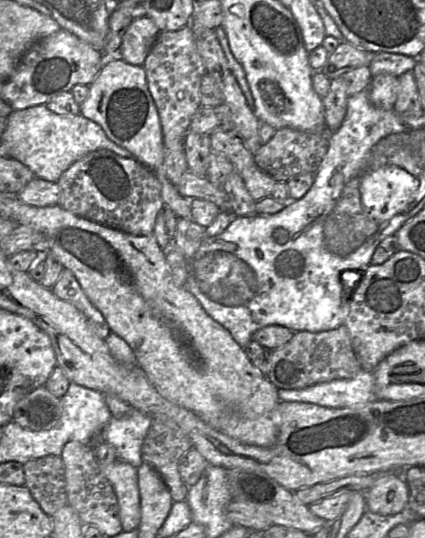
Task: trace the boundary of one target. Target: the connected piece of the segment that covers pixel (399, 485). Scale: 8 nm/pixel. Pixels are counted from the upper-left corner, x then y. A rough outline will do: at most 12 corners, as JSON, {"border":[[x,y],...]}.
{"border":[[387,472],[365,493],[368,511],[395,515],[409,489],[399,472]]}

